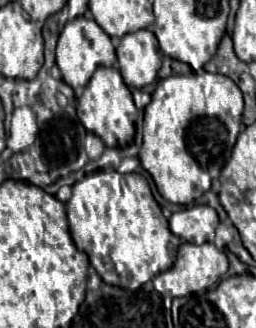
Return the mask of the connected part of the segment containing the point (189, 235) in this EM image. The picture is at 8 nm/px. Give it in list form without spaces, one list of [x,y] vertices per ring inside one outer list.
[[[193,205],[187,209],[181,209],[169,217],[171,231],[195,245],[201,245],[205,241],[213,241],[215,229],[219,225],[217,211],[209,205]]]

